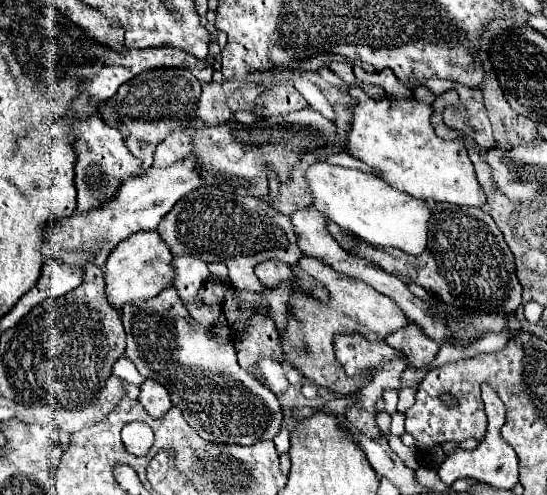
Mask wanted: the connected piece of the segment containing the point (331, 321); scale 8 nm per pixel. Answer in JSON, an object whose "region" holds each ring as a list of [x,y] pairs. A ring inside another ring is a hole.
{"region":[[[303,257],[295,265],[285,265],[281,261],[263,261],[255,267],[255,275],[259,277],[261,285],[267,289],[279,287],[281,283],[293,283],[293,269],[303,269],[307,275],[315,277],[327,291],[329,299],[327,303],[321,303],[319,299],[313,299],[313,295],[305,295],[305,291],[293,287],[293,299],[289,299],[289,319],[285,325],[285,331],[279,331],[281,335],[281,351],[285,359],[281,361],[285,367],[297,369],[303,377],[311,379],[315,385],[329,387],[335,393],[355,393],[357,387],[363,387],[363,379],[359,377],[347,377],[343,367],[337,363],[333,355],[333,333],[341,331],[359,331],[363,335],[369,335],[371,341],[385,339],[395,329],[407,325],[407,317],[399,307],[385,295],[377,293],[373,287],[341,277],[337,271],[333,271],[329,265],[321,263],[313,257]]]}

